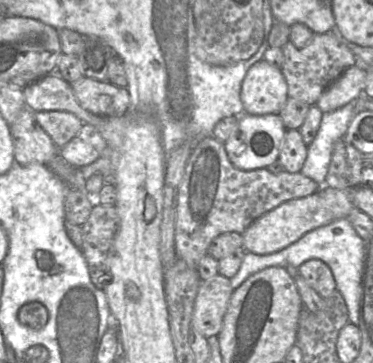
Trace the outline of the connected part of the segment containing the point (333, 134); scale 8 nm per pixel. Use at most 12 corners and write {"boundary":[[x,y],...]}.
{"boundary":[[355,100],[322,114],[301,174],[324,186],[335,142]]}

